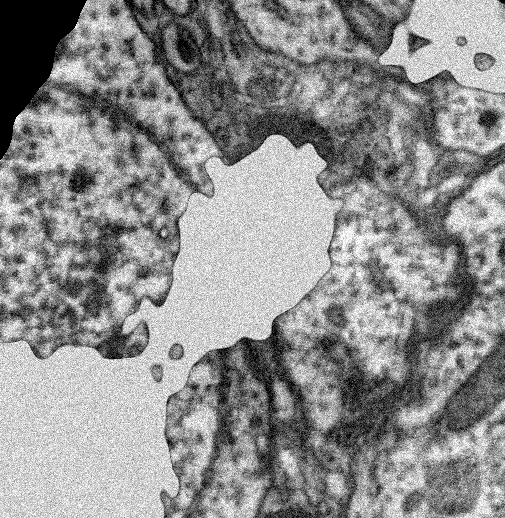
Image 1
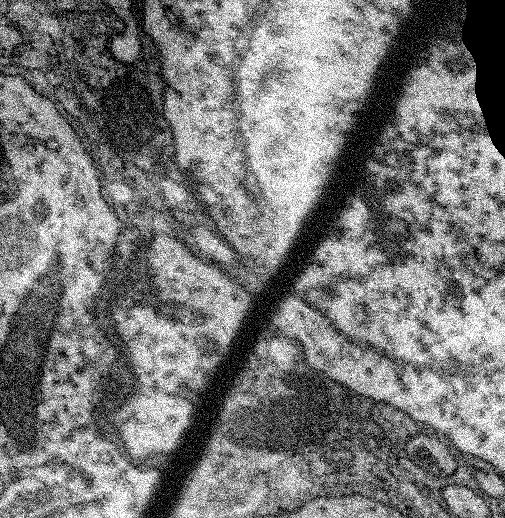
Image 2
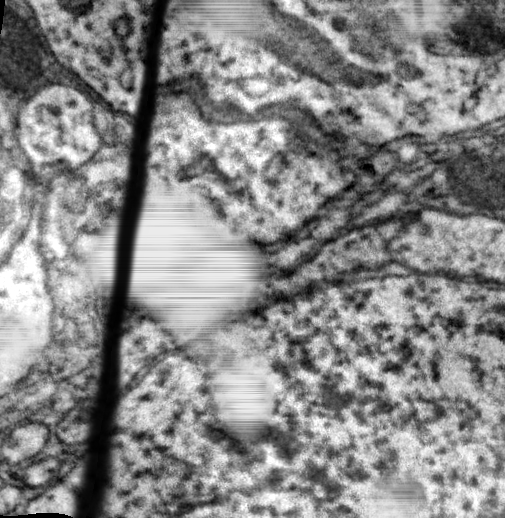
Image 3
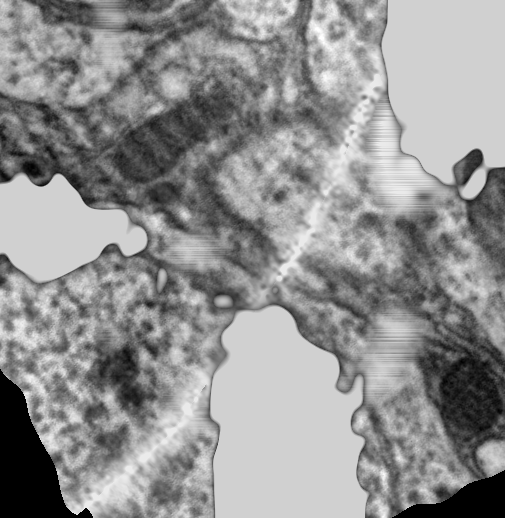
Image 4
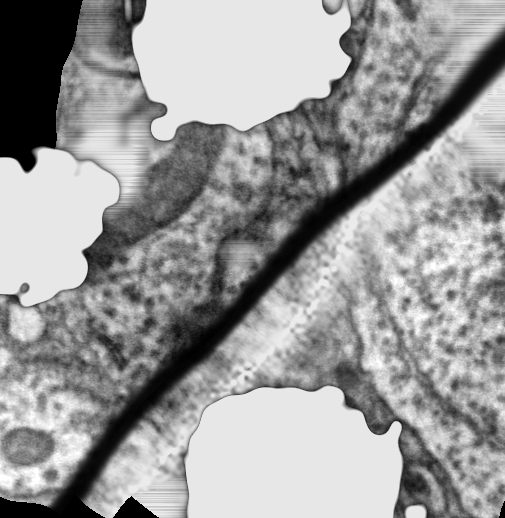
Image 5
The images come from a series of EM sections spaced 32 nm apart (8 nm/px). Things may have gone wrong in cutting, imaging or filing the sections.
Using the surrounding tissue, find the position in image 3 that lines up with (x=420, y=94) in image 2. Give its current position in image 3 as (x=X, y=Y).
(x=377, y=506)

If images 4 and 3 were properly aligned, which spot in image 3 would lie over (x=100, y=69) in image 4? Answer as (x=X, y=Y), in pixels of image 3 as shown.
(x=29, y=299)

